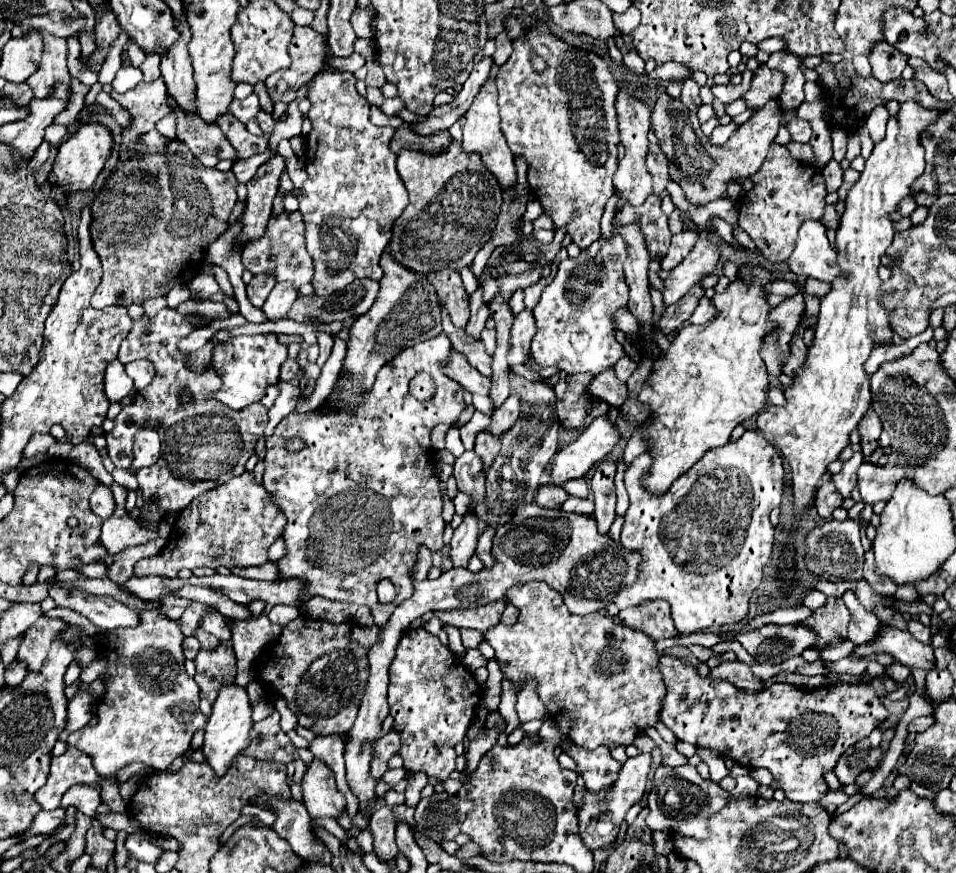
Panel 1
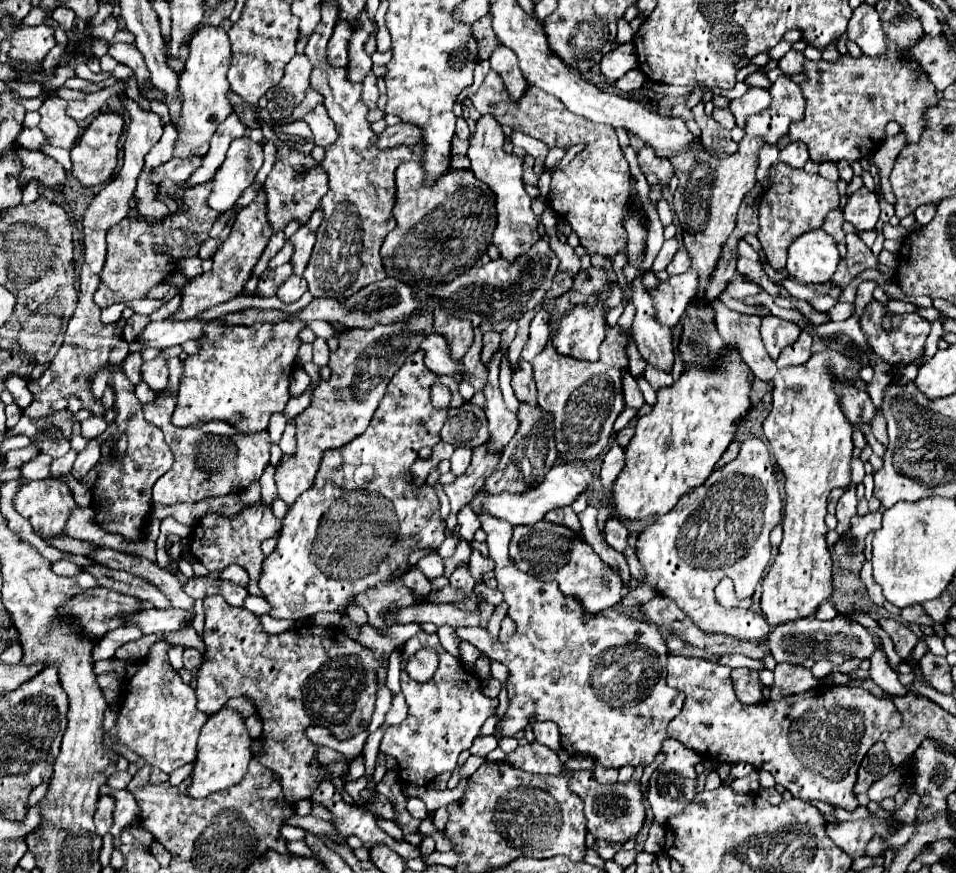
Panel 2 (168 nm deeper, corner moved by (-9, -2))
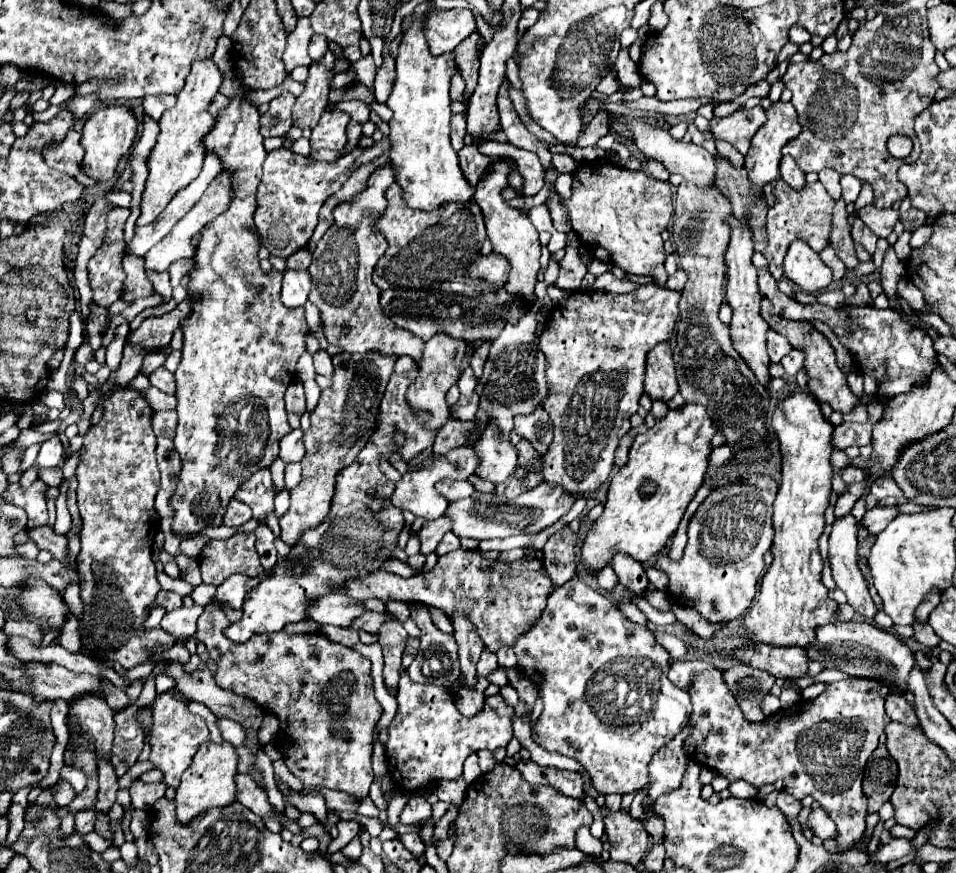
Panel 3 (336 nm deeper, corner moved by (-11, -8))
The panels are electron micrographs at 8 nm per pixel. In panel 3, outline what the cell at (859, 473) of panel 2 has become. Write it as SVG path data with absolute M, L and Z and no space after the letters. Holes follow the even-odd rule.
M836 449L836 451L832 453L830 461L832 461L832 465L834 465L834 473L838 473L838 475L840 475L846 467L850 467L850 459L848 459L848 455L846 455L842 449Z

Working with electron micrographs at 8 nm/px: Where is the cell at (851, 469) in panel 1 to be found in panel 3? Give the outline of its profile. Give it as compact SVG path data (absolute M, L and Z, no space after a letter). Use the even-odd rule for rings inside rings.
M852 513L838 517L832 525L830 533L830 567L838 589L842 589L848 597L848 603L862 613L864 617L872 619L876 613L876 605L868 593L866 579L862 577L856 565L856 551L858 551L858 527Z

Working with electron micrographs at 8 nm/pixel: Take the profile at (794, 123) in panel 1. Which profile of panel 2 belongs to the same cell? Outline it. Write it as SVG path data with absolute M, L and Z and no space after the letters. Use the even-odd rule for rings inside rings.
M790 143L788 147L784 147L780 151L778 161L786 163L786 165L792 165L794 169L802 169L804 163L808 161L808 149L806 149L804 143Z

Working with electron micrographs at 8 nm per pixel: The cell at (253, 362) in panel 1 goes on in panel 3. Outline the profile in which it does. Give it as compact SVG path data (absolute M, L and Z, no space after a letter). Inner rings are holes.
M232 99L230 105L224 111L220 111L218 121L216 121L216 127L214 127L212 133L208 133L208 139L206 139L206 149L216 151L224 159L224 169L234 171L234 201L230 203L230 207L228 207L228 211L224 215L220 215L218 219L210 221L204 227L204 231L202 231L202 241L198 243L196 255L194 255L194 259L198 263L198 269L194 273L190 273L190 285L188 285L188 295L190 297L196 297L196 301L192 305L192 315L186 321L182 321L184 347L182 347L182 361L180 361L178 369L176 369L176 397L178 397L176 411L178 411L178 427L176 427L176 437L174 437L174 447L176 447L176 451L182 457L182 473L180 473L180 481L178 481L176 493L172 497L172 507L176 511L172 529L174 529L174 533L180 539L184 539L188 533L202 531L208 525L222 525L222 517L224 517L226 505L234 497L236 487L244 479L248 479L248 475L252 475L254 471L258 471L260 467L270 465L274 461L274 457L278 455L280 437L284 437L286 433L292 431L292 427L288 423L288 417L286 417L286 409L284 409L284 393L286 393L286 387L290 385L290 381L296 377L296 363L298 363L300 355L306 351L308 325L304 321L304 307L288 309L288 307L282 305L282 301L280 301L280 281L282 281L282 273L276 271L276 269L272 269L266 275L258 267L258 245L260 243L258 243L258 231L254 227L252 215L254 215L254 209L256 209L256 189L258 189L258 183L260 183L262 163L266 159L266 149L262 145L262 135L258 133L258 117L260 115L258 115L258 109L254 105L250 105L248 101Z

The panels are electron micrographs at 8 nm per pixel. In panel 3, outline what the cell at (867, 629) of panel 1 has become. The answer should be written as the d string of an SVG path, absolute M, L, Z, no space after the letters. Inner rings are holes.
M888 693L888 697L886 697L886 711L888 711L888 717L892 721L904 723L904 725L916 725L918 723L912 705L902 695Z

